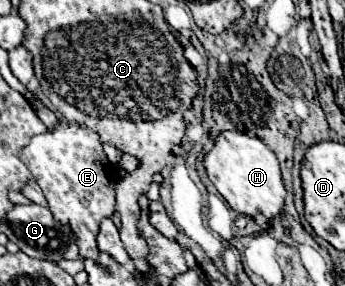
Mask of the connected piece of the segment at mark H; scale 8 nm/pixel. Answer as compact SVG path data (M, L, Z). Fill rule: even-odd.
M225 131L217 137L213 149L205 157L205 169L209 179L215 183L217 191L225 197L225 201L237 213L255 217L257 213L273 219L283 213L287 189L281 179L281 169L277 155L251 133L241 131Z

